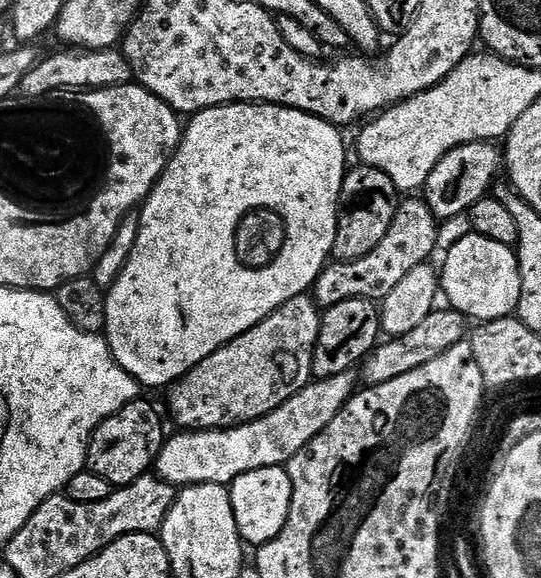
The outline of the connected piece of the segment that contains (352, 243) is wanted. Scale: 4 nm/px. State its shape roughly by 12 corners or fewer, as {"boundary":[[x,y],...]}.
{"boundary":[[352,165],[339,193],[331,258],[361,260],[393,224],[401,191]]}

